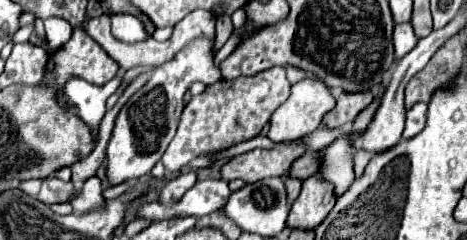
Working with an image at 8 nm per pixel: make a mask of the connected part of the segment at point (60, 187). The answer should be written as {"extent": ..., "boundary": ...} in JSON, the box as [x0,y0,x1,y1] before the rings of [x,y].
{"extent":[39,176,79,204],"boundary":[[[55,176],[45,178],[41,192],[39,192],[39,202],[43,204],[57,204],[57,202],[71,202],[75,198],[75,194],[79,194],[75,190],[75,186],[71,182],[63,182]]]}

